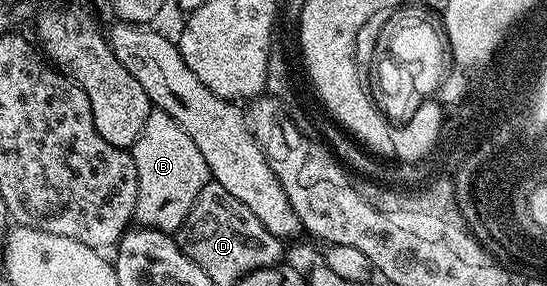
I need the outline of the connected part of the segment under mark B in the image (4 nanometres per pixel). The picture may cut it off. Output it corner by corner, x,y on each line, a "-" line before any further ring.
152,111
144,123
144,131
140,131
140,139
136,139
132,147
132,152
138,176
138,198
133,220
148,229
177,231
193,207
194,200
200,195
201,188
211,180
208,167
204,163
204,155
200,155
200,147
196,147
192,139
188,139
188,135
167,113

